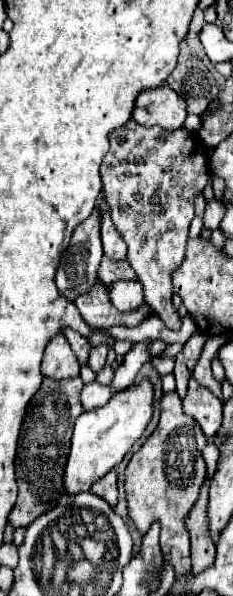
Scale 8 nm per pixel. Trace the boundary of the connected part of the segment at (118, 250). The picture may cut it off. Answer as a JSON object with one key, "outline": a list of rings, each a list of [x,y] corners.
{"outline":[[[98,198],[98,204],[96,204],[96,210],[102,214],[102,228],[100,228],[100,234],[102,234],[102,244],[104,244],[104,254],[112,260],[124,260],[126,258],[126,244],[124,240],[120,238],[120,234],[116,232],[112,220],[110,220],[110,212],[104,204],[102,198]]]}

